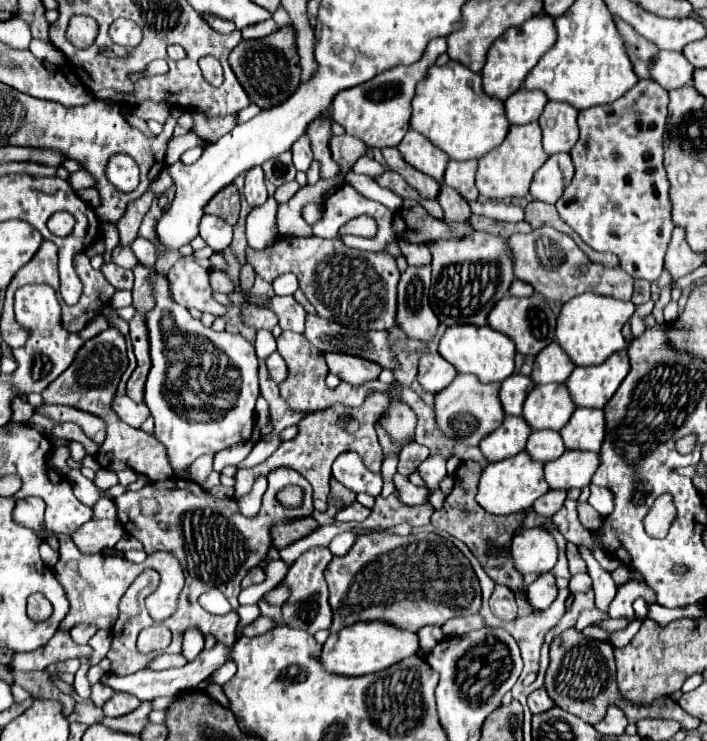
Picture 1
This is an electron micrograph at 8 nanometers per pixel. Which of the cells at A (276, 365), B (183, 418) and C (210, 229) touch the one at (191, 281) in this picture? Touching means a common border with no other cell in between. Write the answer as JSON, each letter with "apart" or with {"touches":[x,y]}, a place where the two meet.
{"A":"apart","B":{"touches":[173,296]},"C":"apart"}

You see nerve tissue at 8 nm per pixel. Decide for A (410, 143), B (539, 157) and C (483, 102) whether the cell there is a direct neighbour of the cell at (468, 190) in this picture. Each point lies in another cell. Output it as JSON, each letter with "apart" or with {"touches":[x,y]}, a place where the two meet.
{"A":{"touches":[444,171]},"B":{"touches":[474,177]},"C":{"touches":[462,160]}}

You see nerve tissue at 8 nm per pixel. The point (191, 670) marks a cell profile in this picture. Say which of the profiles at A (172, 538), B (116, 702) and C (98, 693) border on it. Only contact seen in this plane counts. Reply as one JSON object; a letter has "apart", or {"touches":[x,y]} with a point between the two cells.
{"A":{"touches":[224,646]},"B":{"touches":[129,693]},"C":{"touches":[108,685]}}

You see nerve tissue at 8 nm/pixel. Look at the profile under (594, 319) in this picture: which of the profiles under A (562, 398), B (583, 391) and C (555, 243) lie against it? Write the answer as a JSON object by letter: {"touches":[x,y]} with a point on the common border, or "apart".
{"A":"apart","B":{"touches":[602,361]},"C":{"touches":[599,295]}}

